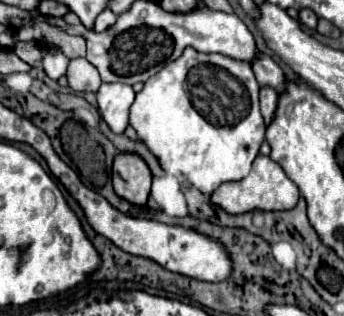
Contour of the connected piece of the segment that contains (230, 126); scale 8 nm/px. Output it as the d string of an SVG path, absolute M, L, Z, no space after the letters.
M186 48L180 58L168 62L160 72L146 80L130 108L130 124L166 172L180 172L194 188L204 194L212 194L224 182L246 178L254 158L258 156L266 130L258 106L258 90L260 86L248 62L234 60L224 54L204 54L194 48Z

